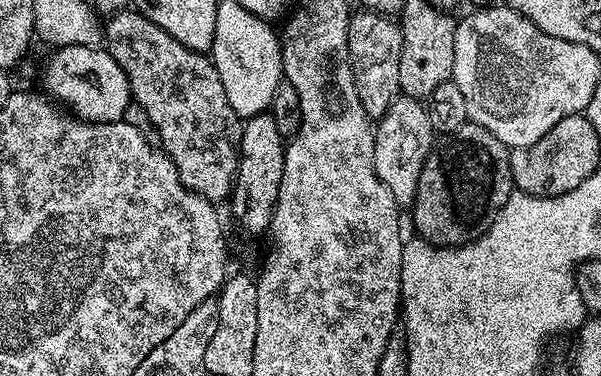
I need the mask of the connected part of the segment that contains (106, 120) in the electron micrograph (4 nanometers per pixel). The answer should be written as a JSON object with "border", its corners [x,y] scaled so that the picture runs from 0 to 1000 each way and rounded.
{"border":[[[105,122],[83,141],[68,213],[75,221],[73,242],[97,279],[106,282],[130,319],[153,330],[190,330],[193,319],[206,319],[221,242],[211,197],[205,197],[198,165],[185,154],[181,136],[168,122]]]}

